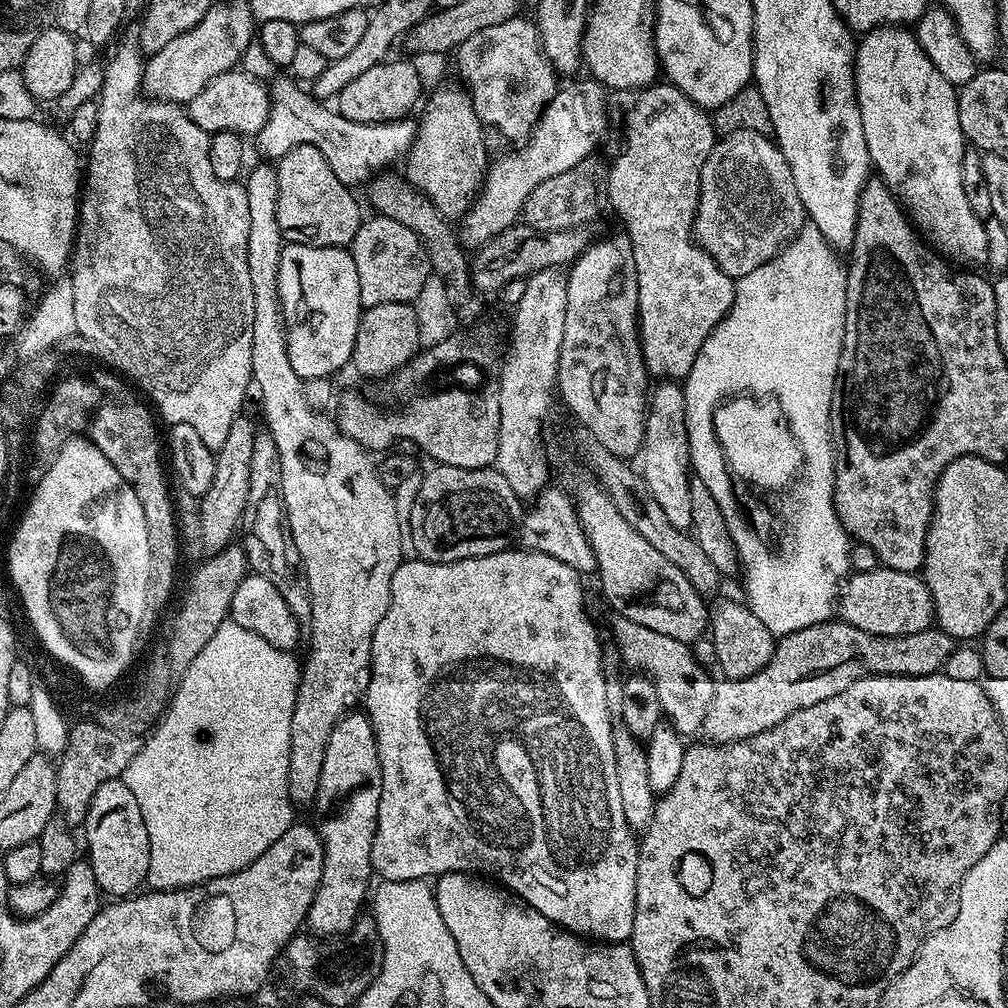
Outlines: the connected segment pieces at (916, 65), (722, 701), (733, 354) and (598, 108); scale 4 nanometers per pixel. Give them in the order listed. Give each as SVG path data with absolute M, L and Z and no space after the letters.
M881 26L878 28L867 29L864 36L859 37L858 43L854 48L854 79L856 82L856 105L860 108L860 117L862 118L862 130L866 134L866 146L868 147L868 158L875 165L876 163L882 168L881 175L887 181L890 188L894 189L897 197L902 201L909 217L918 225L919 231L923 233L929 244L940 253L941 256L949 261L955 262L960 266L976 266L972 264L984 264L988 258L988 228L985 221L979 220L970 210L970 201L966 199L966 190L962 178L962 162L964 161L964 150L966 141L964 131L960 125L958 116L958 95L957 85L954 85L943 75L935 61L931 60L924 48L917 40L915 31L900 26Z
M831 618L823 624L811 624L796 633L777 639L776 649L766 662L766 666L741 680L725 679L724 685L716 692L712 706L706 710L703 731L709 732L709 737L728 742L743 740L756 732L773 728L775 724L787 718L790 714L812 706L814 702L822 702L858 682L864 676L925 676L943 669L946 658L950 658L954 641L938 626L922 630L918 634L902 634L901 636L879 636L866 630L858 630L858 626L845 624L839 618Z
M808 231L793 236L774 259L735 281L734 302L700 347L690 371L691 378L708 388L732 388L732 392L740 388L744 400L748 400L748 392L756 396L756 388L764 388L764 392L772 388L772 396L780 400L782 416L788 416L786 420L796 416L796 408L800 408L804 400L820 400L820 404L824 404L828 396L837 399L840 355L844 353L848 273L832 253L833 245L819 231Z
M580 88L557 91L552 101L544 107L540 121L521 143L525 144L517 152L505 151L489 163L480 191L462 217L464 225L458 228L460 240L469 249L490 243L495 236L502 235L515 220L519 221L526 198L530 198L534 186L546 182L546 178L554 178L554 174L562 174L578 166L578 162L593 155L596 135L604 124L601 89L596 88L588 88L585 92Z

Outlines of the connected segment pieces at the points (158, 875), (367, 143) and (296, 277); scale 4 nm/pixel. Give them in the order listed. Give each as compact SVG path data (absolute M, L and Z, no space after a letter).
M234 618L225 620L218 626L218 630L214 630L214 638L210 638L210 642L202 646L194 662L190 662L186 674L181 678L180 685L172 696L167 712L151 729L150 735L143 741L140 752L126 766L122 779L130 794L134 794L134 802L138 802L138 810L142 810L142 822L146 822L146 834L150 838L150 866L146 881L149 889L189 888L192 884L207 884L208 881L219 876L234 874L250 866L250 862L254 862L266 850L270 850L270 846L274 846L274 842L278 842L278 838L282 838L282 834L286 834L286 830L292 827L294 805L288 796L290 722L294 718L294 702L300 685L302 667L301 661L295 660L292 655L289 649L274 646L254 630L239 624Z
M312 98L301 105L301 110L296 108L291 112L286 110L280 114L269 114L268 122L254 136L260 158L275 162L298 144L316 144L330 162L335 176L343 184L354 186L362 178L369 179L374 173L385 169L385 165L399 154L400 157L405 155L416 136L416 124L408 118L383 124L362 124L348 120L332 109L325 112L324 124L321 124L321 108L321 101Z
M288 242L283 245L280 257L278 258L278 282L276 283L278 298L280 299L280 317L284 320L284 338L288 347L288 357L290 366L294 374L298 374L303 381L310 379L322 379L331 377L332 372L336 372L345 363L351 361L354 342L358 334L358 326L362 315L362 305L360 303L360 287L358 286L358 270L354 266L354 258L351 251L344 246L333 246L331 244L299 244L297 242Z

